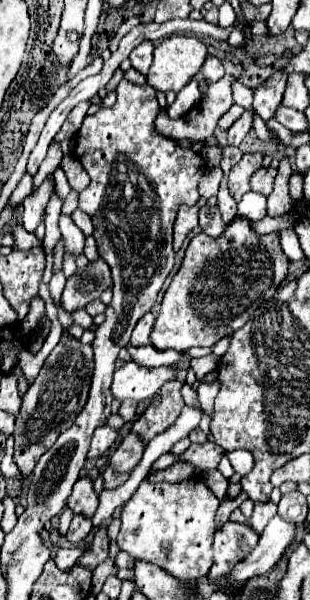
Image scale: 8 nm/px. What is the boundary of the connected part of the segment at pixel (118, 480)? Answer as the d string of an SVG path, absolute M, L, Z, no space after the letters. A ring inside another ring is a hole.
M110 466L104 470L102 476L104 476L104 488L108 488L108 490L114 490L116 486L120 486L128 480L128 474L116 474Z

